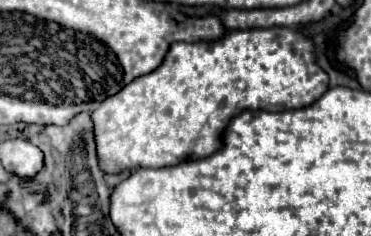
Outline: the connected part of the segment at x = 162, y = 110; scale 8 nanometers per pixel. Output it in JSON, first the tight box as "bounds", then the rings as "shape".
{"bounds":[93,26,329,172],"shape":[[[273,26],[251,30],[225,30],[223,40],[173,42],[165,60],[153,72],[135,78],[117,94],[103,100],[93,112],[99,164],[105,172],[121,168],[163,168],[183,160],[205,158],[221,146],[225,122],[243,110],[283,112],[317,102],[329,88],[327,72],[315,62],[315,44],[299,28]]]}

